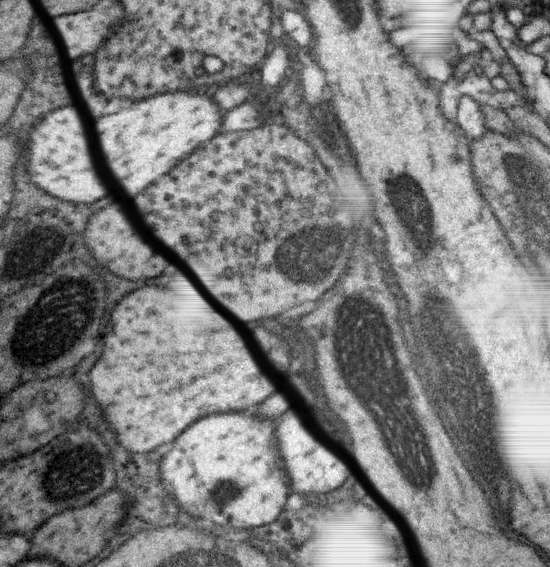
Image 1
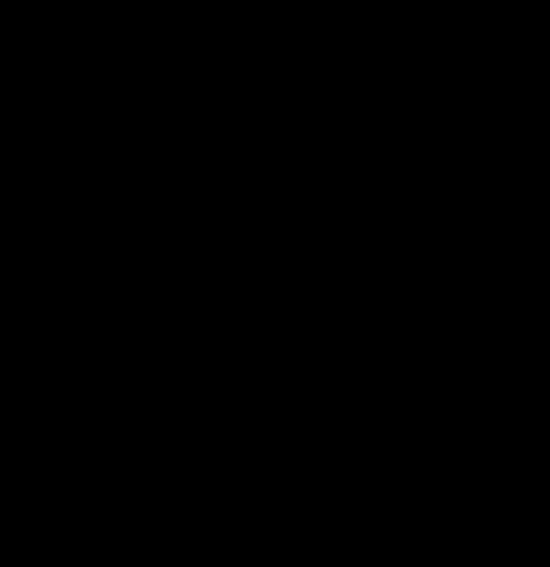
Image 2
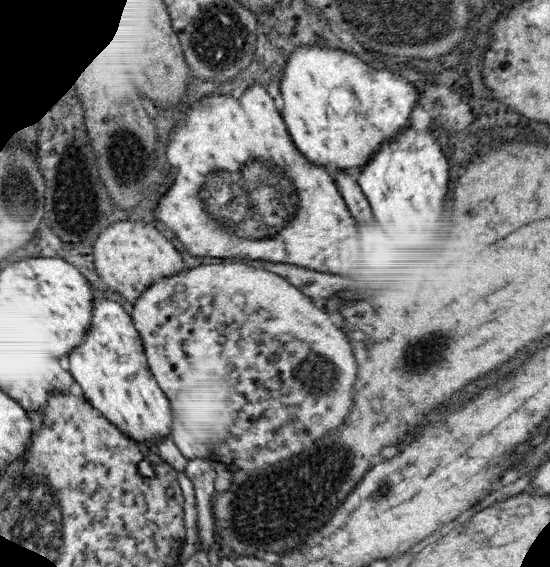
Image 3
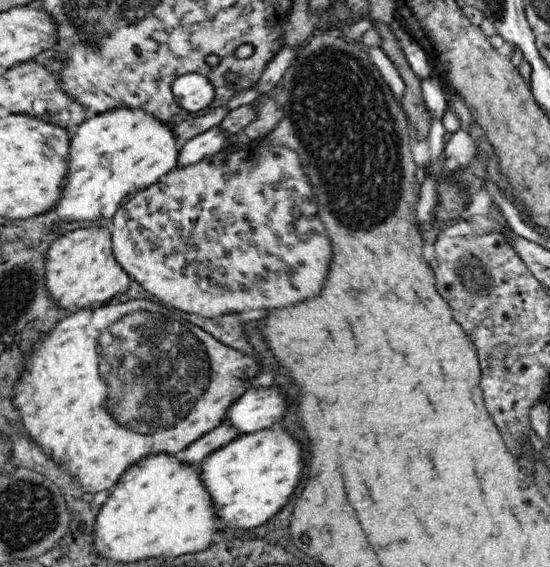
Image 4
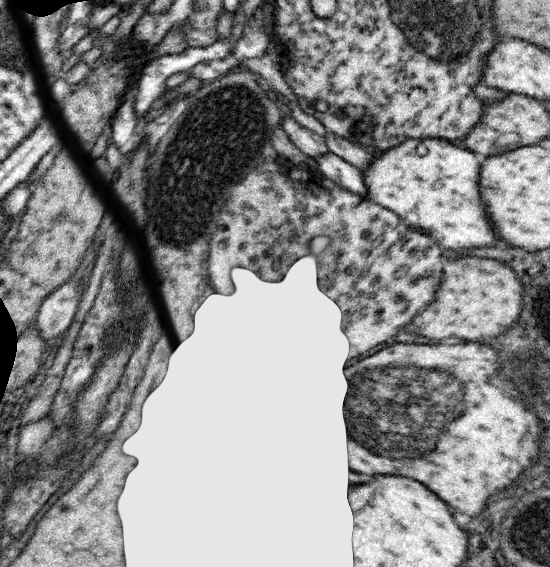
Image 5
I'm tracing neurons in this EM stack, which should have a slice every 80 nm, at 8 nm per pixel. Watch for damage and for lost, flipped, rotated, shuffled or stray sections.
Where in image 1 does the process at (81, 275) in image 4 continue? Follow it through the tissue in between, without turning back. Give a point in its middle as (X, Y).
(128, 237)

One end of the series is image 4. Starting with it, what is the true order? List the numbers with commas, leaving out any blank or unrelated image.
4, 5, 3, 1

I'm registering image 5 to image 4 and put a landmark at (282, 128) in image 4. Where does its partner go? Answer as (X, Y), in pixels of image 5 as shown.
(272, 154)

